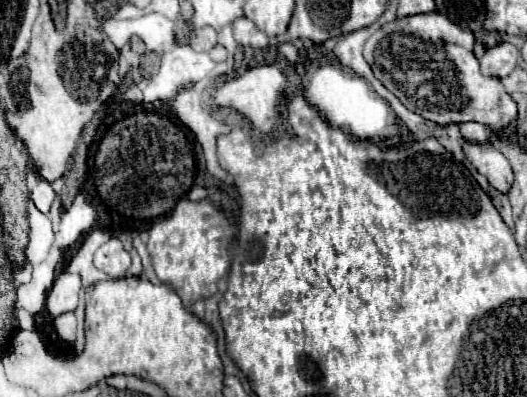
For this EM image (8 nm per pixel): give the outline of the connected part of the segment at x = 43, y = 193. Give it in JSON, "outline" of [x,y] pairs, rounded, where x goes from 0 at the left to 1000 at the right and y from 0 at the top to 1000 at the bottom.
{"outline":[[[76,453],[76,469],[68,474],[68,484],[61,489],[61,504],[65,504],[65,514],[68,509],[83,509],[83,519],[91,514],[91,524],[95,524],[95,514],[99,514],[99,504],[106,499],[106,484],[91,469],[91,458],[87,453]]]}

